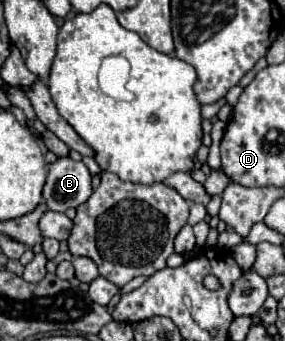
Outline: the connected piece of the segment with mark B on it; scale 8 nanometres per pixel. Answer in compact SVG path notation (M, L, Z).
M61 157L49 165L43 197L51 211L65 213L69 207L79 207L91 197L91 193L91 173L83 161Z

